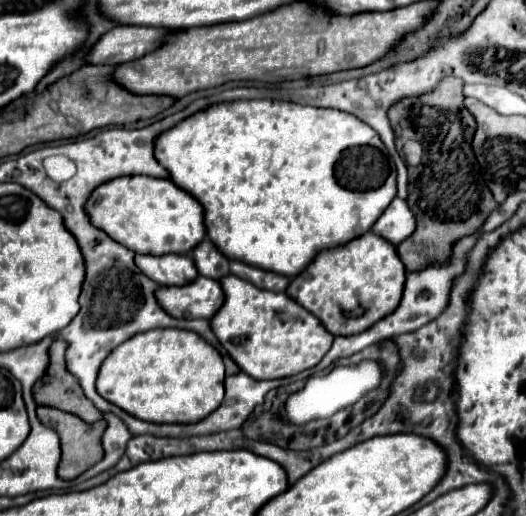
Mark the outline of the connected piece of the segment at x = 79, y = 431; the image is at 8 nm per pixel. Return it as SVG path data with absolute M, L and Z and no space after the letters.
M38 406L36 412L38 412L38 418L40 418L42 424L48 424L50 428L54 428L60 434L60 440L62 440L62 460L60 460L60 466L58 466L58 476L62 480L74 480L84 470L88 470L90 466L94 466L96 462L102 460L100 438L102 438L102 432L106 428L106 420L88 424L88 422L80 420L78 416L74 416L74 414L68 414L68 412L56 410L56 408L48 408L48 406Z

